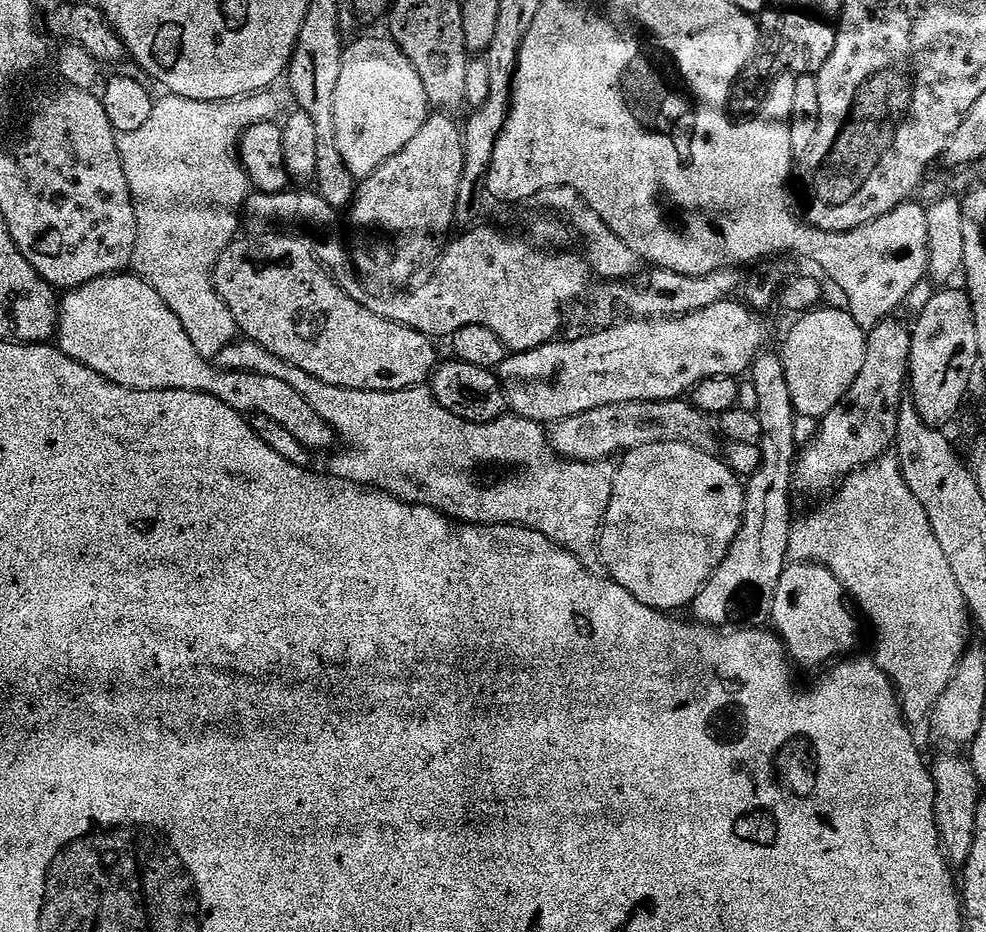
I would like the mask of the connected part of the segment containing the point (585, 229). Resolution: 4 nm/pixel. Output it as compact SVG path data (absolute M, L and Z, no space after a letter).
M554 186L550 190L539 192L534 198L535 204L540 211L537 213L551 214L555 219L563 220L578 240L584 243L583 251L586 253L588 267L597 277L601 276L604 282L623 282L637 271L638 258L634 250L630 250L630 246L626 246L626 242L622 242L622 238L618 238L618 234L614 234L614 230L610 230L610 226L606 226L602 218L598 218L596 211L585 202L582 194L578 194L578 190L570 186Z

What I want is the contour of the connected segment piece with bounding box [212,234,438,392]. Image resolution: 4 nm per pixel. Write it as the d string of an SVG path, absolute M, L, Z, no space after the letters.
M273 234L233 240L214 266L212 284L230 314L234 314L237 329L247 339L330 386L367 392L406 390L427 385L436 369L438 357L432 345L435 344L433 337L410 330L410 326L390 322L350 298L350 294L336 285L318 258L310 254L310 249L292 236Z

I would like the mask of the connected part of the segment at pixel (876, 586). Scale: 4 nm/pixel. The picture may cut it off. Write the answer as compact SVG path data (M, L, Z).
M895 454L879 456L866 467L859 468L842 481L838 491L828 499L826 504L793 523L787 543L788 560L820 564L836 575L845 593L861 613L864 611L868 615L876 631L874 659L891 679L905 720L915 722L923 716L925 719L970 647L970 613L962 590L958 590L958 578L954 578L954 570L950 570L950 562L946 562L946 553L938 546L934 530L930 530L930 518L926 518L926 510L922 510L922 502L910 494Z

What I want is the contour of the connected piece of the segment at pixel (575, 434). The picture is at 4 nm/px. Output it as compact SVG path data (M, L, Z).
M681 398L598 406L598 410L586 410L565 420L557 420L551 425L547 437L557 457L589 464L612 460L632 448L658 442L682 442L700 451L715 453L718 432L709 417L699 412L687 399Z

